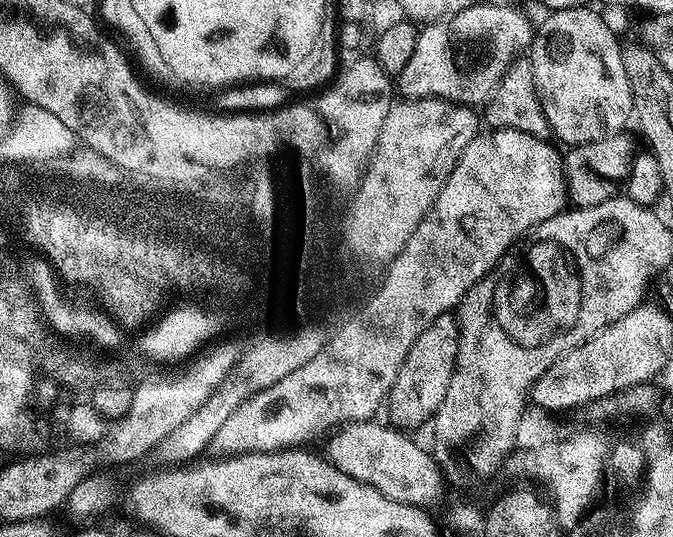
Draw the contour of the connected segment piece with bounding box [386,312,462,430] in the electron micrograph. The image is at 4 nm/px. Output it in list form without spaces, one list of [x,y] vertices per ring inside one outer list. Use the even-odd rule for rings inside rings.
[[[443,312],[434,318],[434,322],[430,322],[430,326],[426,326],[426,330],[422,330],[422,334],[418,334],[414,346],[410,346],[410,354],[406,354],[386,401],[387,419],[395,427],[401,430],[413,430],[423,424],[425,427],[438,410],[442,398],[446,398],[446,386],[450,386],[462,331],[462,325],[454,317],[452,312]]]

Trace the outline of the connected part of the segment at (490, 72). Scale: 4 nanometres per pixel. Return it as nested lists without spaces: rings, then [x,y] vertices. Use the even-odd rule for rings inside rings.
[[[478,2],[456,16],[443,20],[425,23],[418,31],[418,42],[410,62],[398,73],[398,92],[404,98],[441,98],[455,100],[469,106],[480,106],[491,97],[500,84],[504,71],[509,67],[517,54],[529,47],[534,35],[534,24],[531,24],[522,13],[508,4],[484,4]]]

